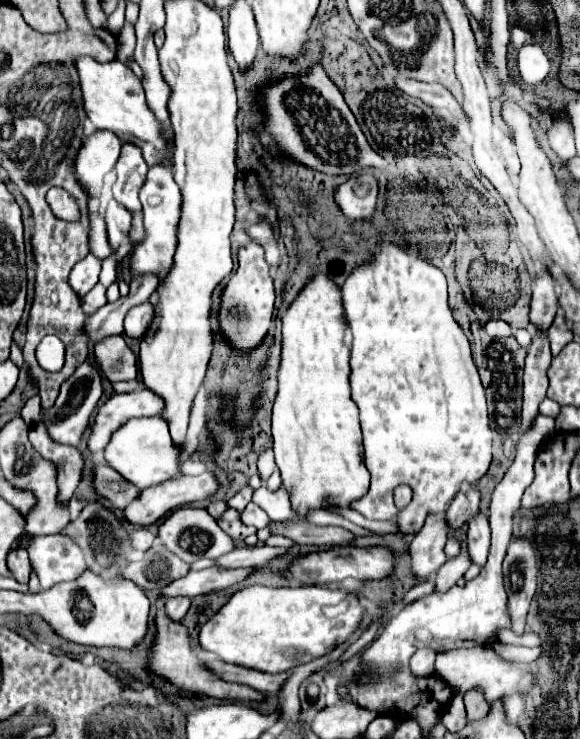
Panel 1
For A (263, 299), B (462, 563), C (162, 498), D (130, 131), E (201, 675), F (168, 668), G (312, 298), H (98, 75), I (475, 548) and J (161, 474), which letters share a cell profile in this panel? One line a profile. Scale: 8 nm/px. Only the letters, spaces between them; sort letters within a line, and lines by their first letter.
A
B
C
D H
E F
G
I
J

